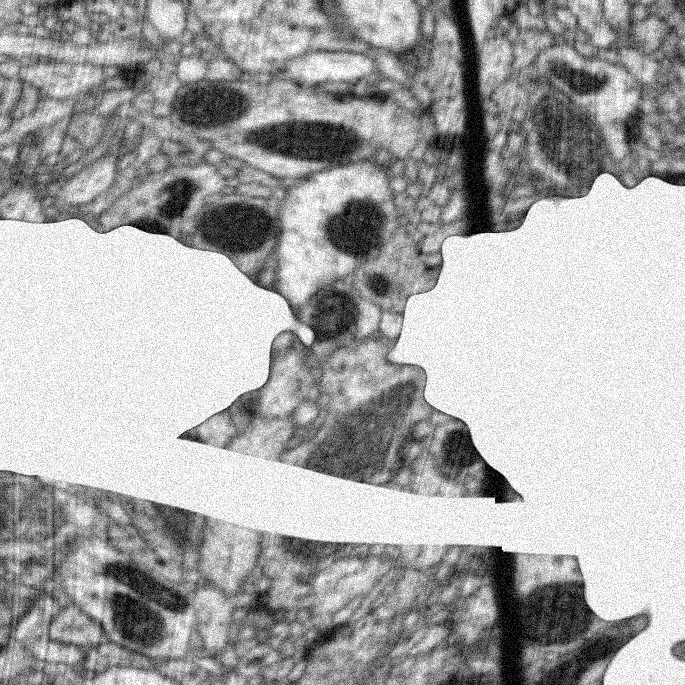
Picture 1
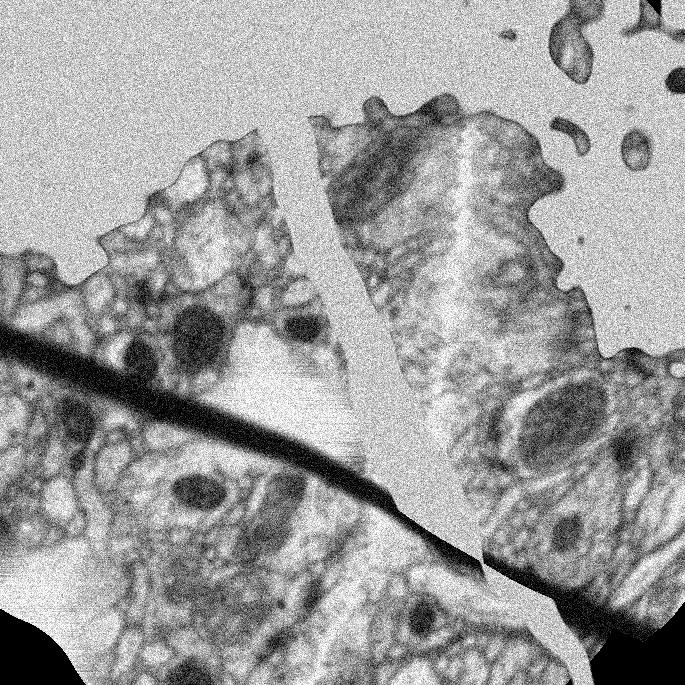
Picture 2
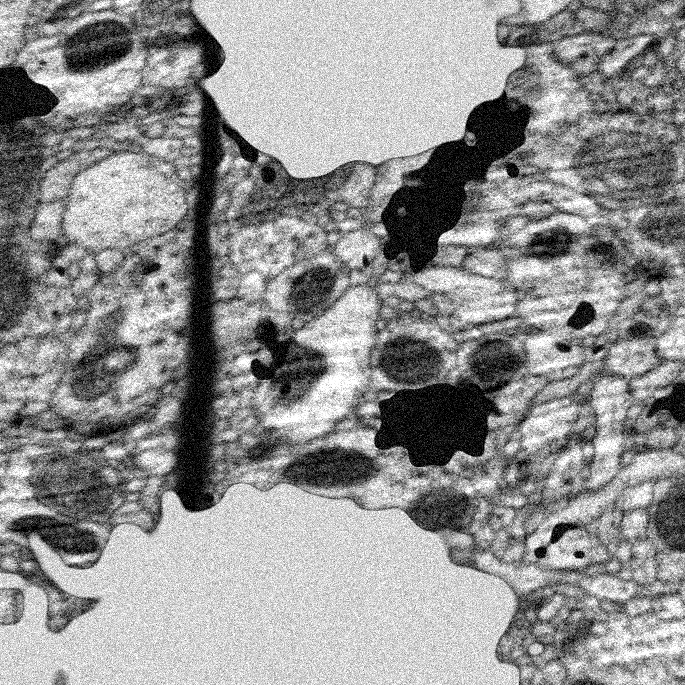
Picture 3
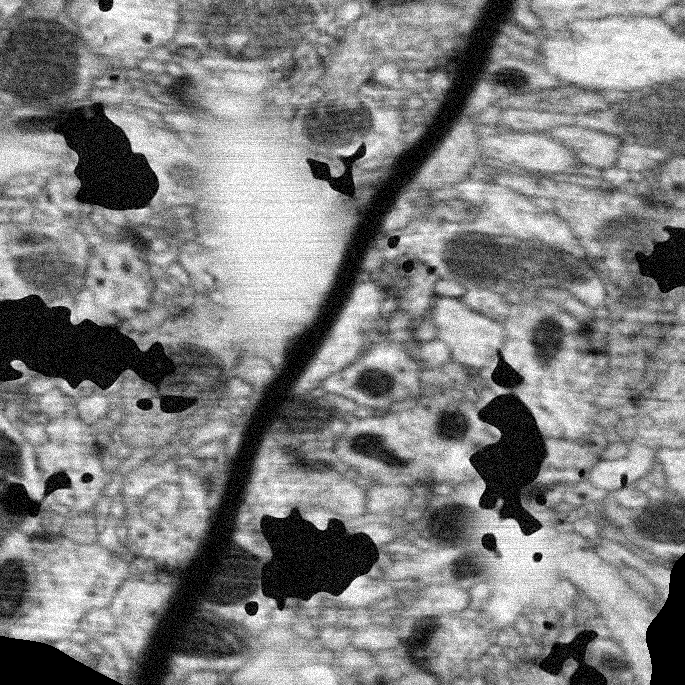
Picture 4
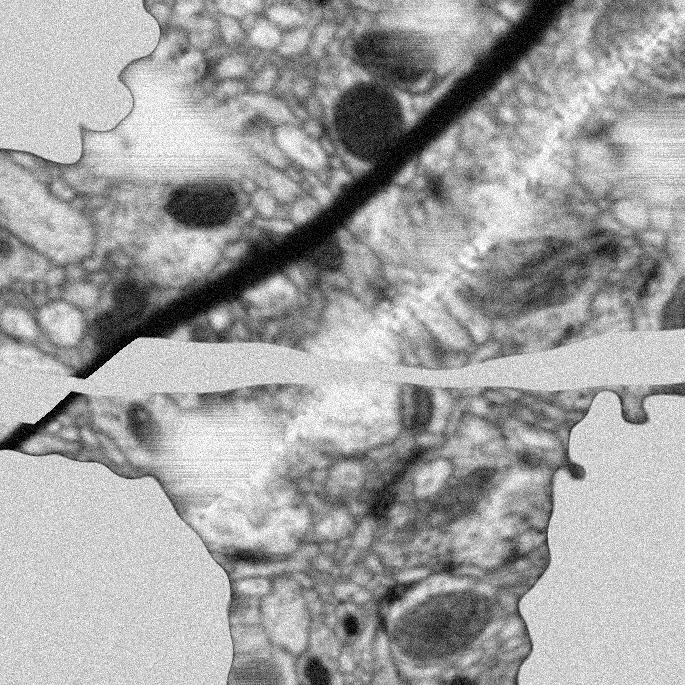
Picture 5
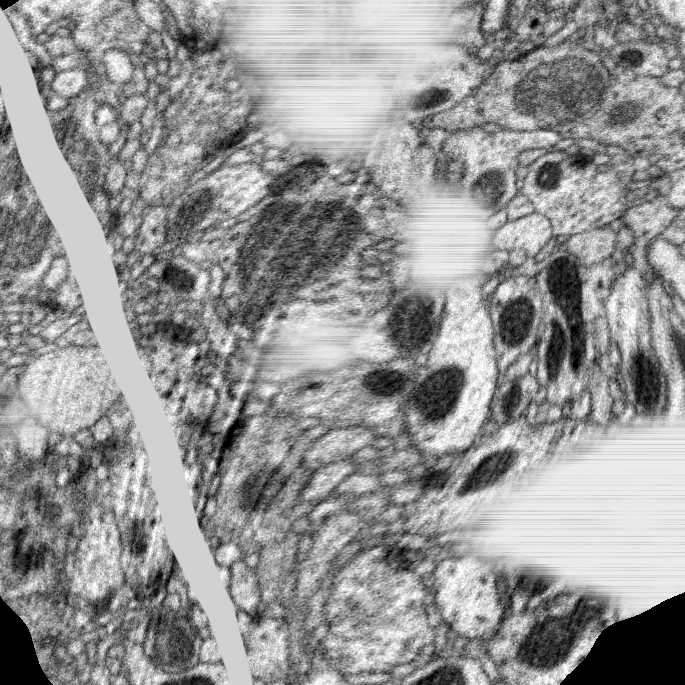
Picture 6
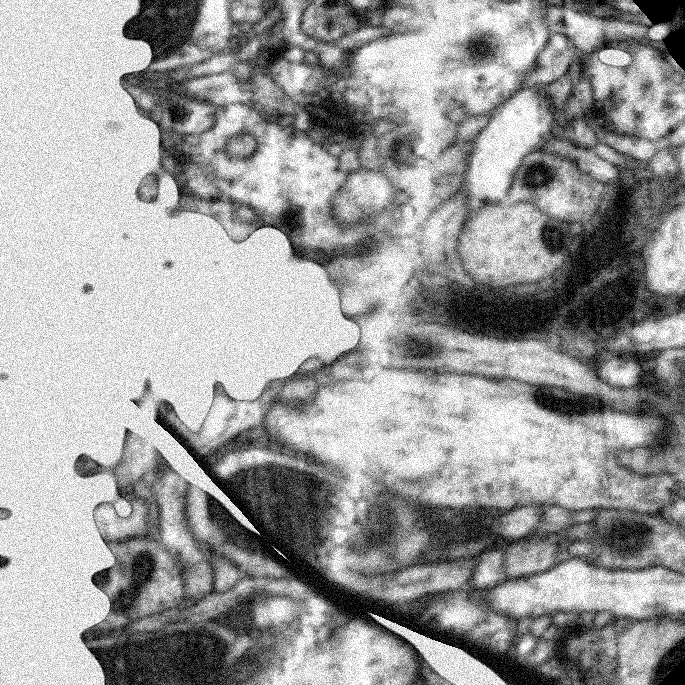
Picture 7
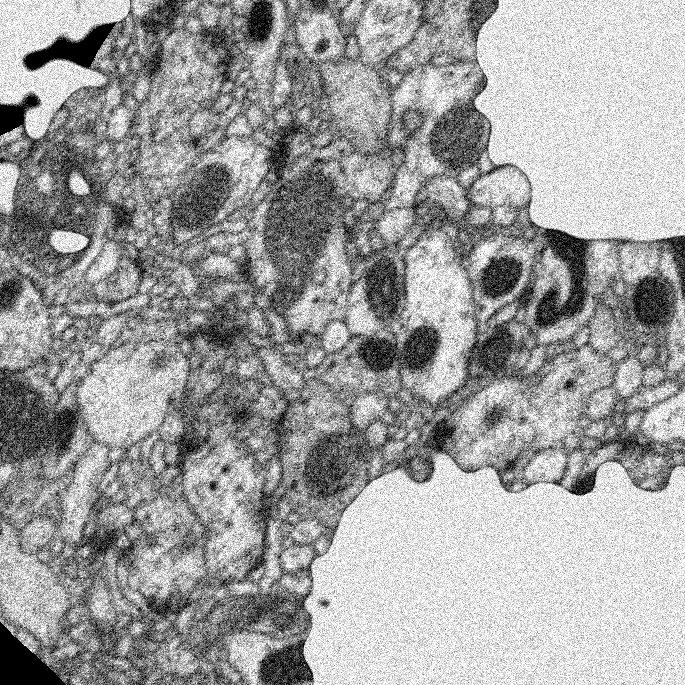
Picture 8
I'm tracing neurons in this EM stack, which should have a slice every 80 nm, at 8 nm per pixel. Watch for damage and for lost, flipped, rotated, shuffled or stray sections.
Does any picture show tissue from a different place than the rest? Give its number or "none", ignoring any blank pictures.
7

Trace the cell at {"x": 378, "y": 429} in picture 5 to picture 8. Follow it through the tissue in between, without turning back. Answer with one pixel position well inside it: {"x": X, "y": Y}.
{"x": 438, "y": 327}

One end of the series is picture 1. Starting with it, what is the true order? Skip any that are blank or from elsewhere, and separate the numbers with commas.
1, 3, 6, 8, 4, 2, 5

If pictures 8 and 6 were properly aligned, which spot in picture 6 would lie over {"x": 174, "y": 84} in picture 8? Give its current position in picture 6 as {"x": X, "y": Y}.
{"x": 195, "y": 96}

